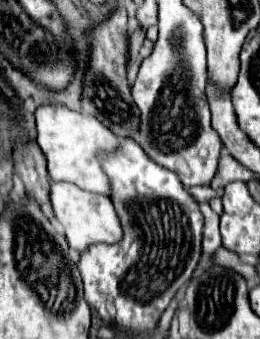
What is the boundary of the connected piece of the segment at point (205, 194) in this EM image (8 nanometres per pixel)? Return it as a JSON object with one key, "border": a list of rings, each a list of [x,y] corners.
{"border":[[[192,187],[190,193],[196,197],[198,203],[202,203],[202,201],[210,201],[214,195],[220,197],[220,195],[222,195],[222,189],[216,189],[216,191],[214,191],[212,187]]]}

